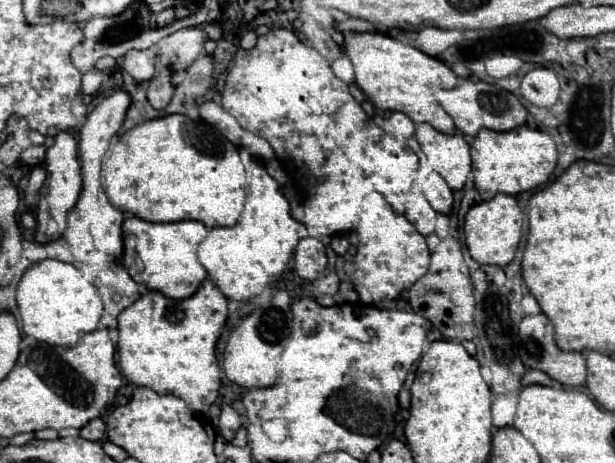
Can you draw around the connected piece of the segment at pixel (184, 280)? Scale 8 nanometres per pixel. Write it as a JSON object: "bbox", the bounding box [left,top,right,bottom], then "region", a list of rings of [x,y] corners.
{"bbox":[120,217,210,299],"region":[[[128,217],[122,225],[124,249],[120,255],[120,263],[138,285],[158,291],[170,299],[188,299],[208,277],[208,271],[202,267],[196,255],[196,247],[204,241],[208,231],[210,229],[196,219],[152,223],[140,217]]]}

